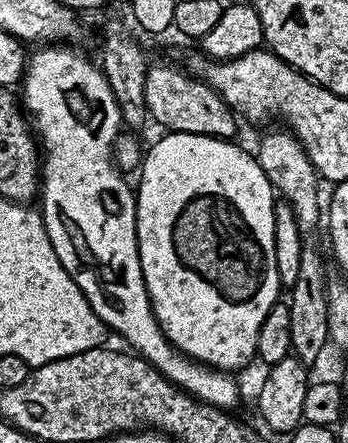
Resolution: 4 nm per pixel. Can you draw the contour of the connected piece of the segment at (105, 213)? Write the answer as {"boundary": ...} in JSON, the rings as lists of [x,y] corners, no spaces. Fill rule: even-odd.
{"boundary":[[[51,43],[36,49],[39,50],[35,54],[30,54],[21,82],[21,101],[29,114],[34,136],[41,146],[41,212],[49,243],[53,243],[53,251],[57,251],[61,267],[65,267],[73,283],[81,287],[85,299],[89,299],[89,307],[93,307],[108,330],[112,334],[120,333],[132,345],[128,346],[157,371],[161,371],[165,379],[169,379],[177,388],[184,389],[198,401],[216,405],[219,409],[234,410],[234,405],[239,401],[239,385],[231,378],[234,376],[222,369],[212,369],[202,361],[194,361],[172,345],[161,331],[151,309],[151,300],[141,271],[139,240],[135,230],[137,193],[132,186],[131,189],[127,186],[128,178],[121,172],[114,158],[114,144],[124,128],[123,116],[102,68],[96,62],[94,65],[89,58],[74,53],[71,50],[74,48],[71,47]]]}

